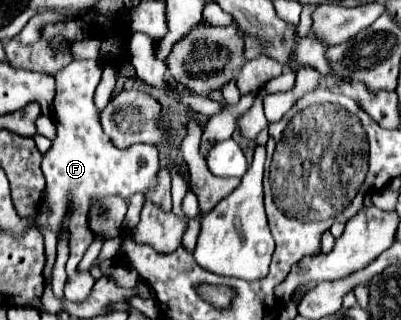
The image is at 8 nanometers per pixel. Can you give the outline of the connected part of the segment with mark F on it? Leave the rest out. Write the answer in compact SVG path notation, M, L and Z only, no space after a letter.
M72 61L62 67L56 79L56 97L54 111L50 115L56 137L52 147L43 157L41 169L46 180L46 189L38 203L36 227L42 233L52 233L56 239L66 237L70 247L70 257L65 266L68 280L64 287L64 296L72 303L84 303L95 284L90 273L78 273L76 267L94 241L94 231L88 221L90 201L110 195L130 197L132 193L148 193L156 185L156 175L160 171L158 149L154 145L138 143L128 149L118 149L110 137L102 131L98 111L94 107L94 89L100 81L102 65L98 61Z

